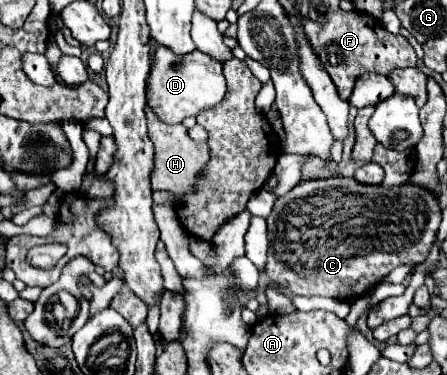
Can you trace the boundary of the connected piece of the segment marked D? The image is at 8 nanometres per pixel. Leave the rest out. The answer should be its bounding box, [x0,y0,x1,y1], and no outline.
[147,46,225,124]

